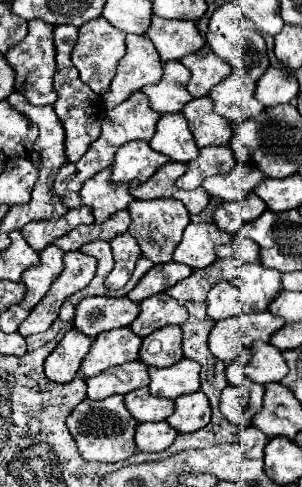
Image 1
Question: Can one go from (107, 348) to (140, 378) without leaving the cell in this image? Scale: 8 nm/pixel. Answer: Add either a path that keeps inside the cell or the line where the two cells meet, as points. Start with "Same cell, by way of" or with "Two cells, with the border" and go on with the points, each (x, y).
Two cells, with the border (86, 379), (100, 374), (103, 370), (108, 370), (113, 366), (120, 366), (125, 364), (125, 362), (132, 362), (138, 359)

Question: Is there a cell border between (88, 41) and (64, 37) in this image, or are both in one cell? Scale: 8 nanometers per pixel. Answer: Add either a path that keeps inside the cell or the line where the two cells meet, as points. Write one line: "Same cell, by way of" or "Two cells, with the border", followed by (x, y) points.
Two cells, with the border (79, 29), (77, 42), (74, 43), (71, 52), (73, 66), (79, 71), (81, 80), (98, 97), (102, 97)

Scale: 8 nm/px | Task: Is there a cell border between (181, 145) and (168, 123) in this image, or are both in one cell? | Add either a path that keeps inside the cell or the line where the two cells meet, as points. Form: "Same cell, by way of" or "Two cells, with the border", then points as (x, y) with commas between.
Same cell, by way of (175, 144)

